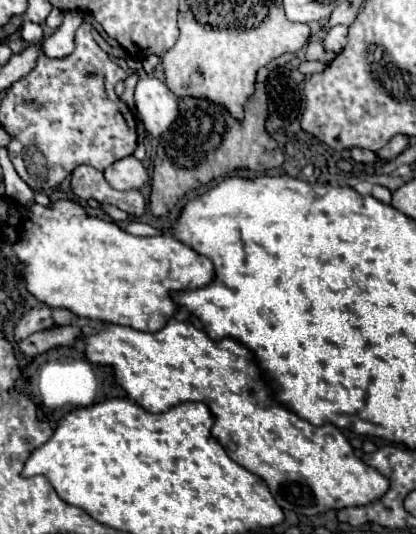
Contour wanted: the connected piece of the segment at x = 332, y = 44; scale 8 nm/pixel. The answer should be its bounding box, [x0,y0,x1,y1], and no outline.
[322,26,348,54]

